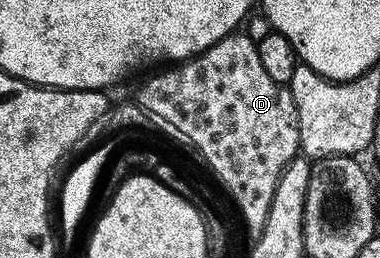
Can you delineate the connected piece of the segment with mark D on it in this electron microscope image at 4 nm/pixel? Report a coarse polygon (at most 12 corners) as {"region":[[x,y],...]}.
{"region":[[228,34],[137,104],[203,148],[261,235],[296,101]]}

